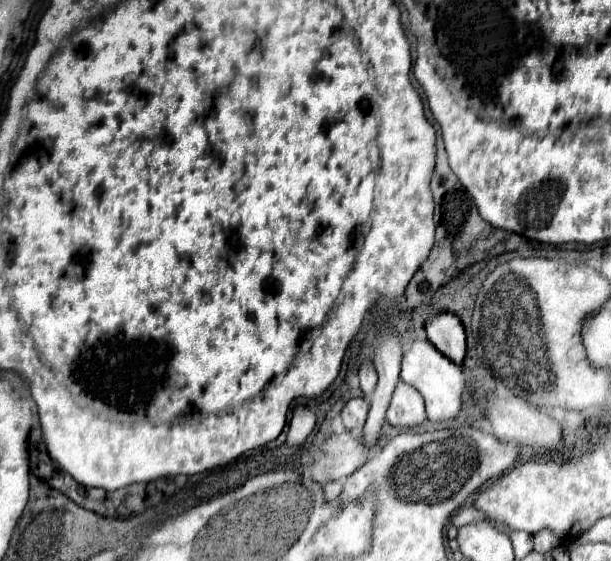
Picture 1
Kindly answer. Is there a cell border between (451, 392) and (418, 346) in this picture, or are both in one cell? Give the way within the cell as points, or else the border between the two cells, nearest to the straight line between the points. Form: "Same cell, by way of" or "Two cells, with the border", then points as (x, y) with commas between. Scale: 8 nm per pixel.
Same cell, by way of (436, 379)

